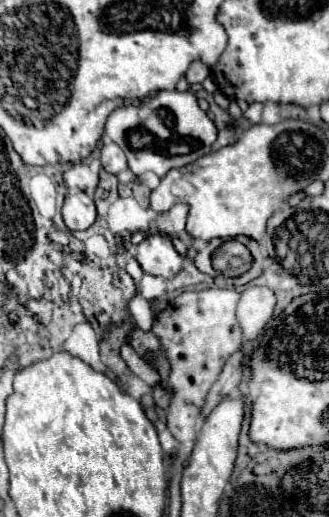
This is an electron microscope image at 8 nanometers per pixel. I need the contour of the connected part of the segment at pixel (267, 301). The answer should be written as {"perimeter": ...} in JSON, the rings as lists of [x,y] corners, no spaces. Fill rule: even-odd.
{"perimeter":[[[265,286],[247,288],[241,294],[237,306],[237,318],[245,334],[243,340],[253,340],[259,336],[259,332],[265,328],[265,324],[273,314],[273,306],[275,306],[275,294]]]}

